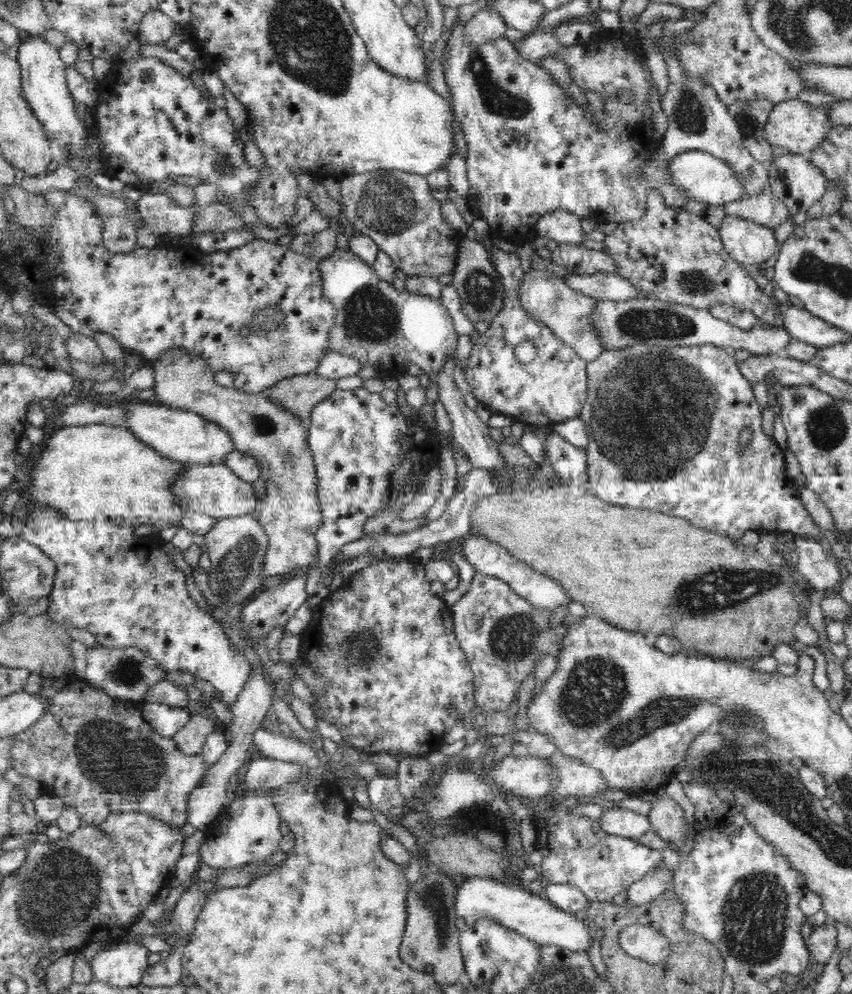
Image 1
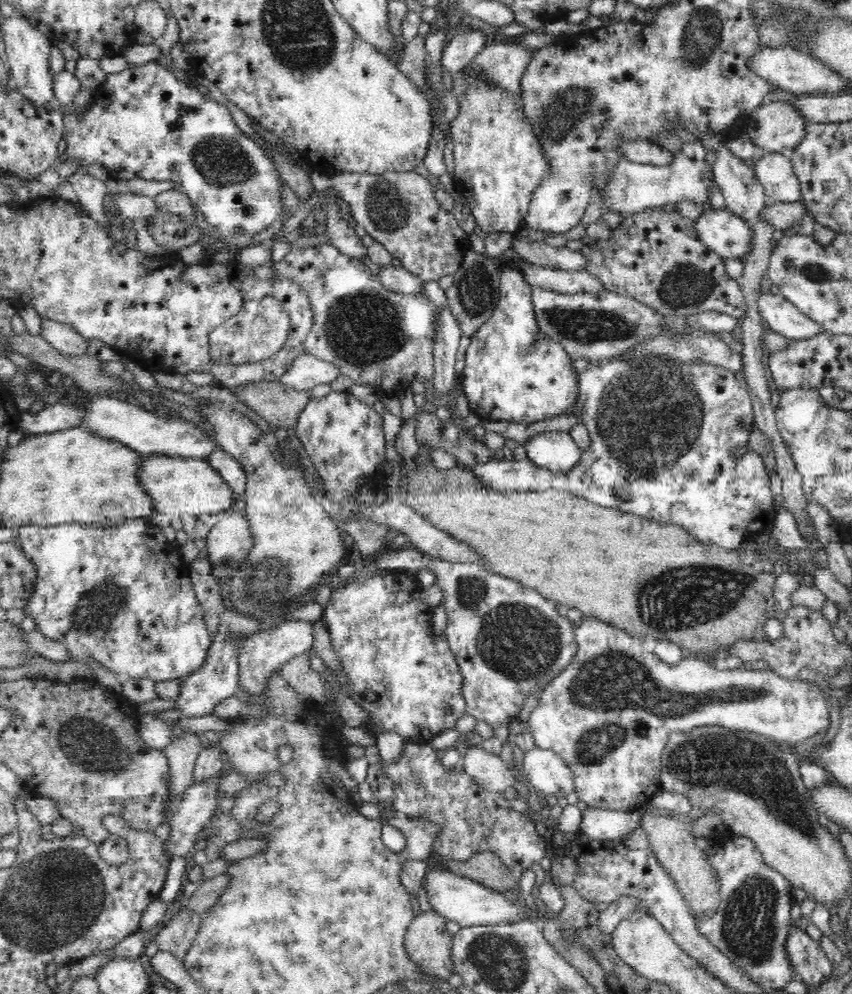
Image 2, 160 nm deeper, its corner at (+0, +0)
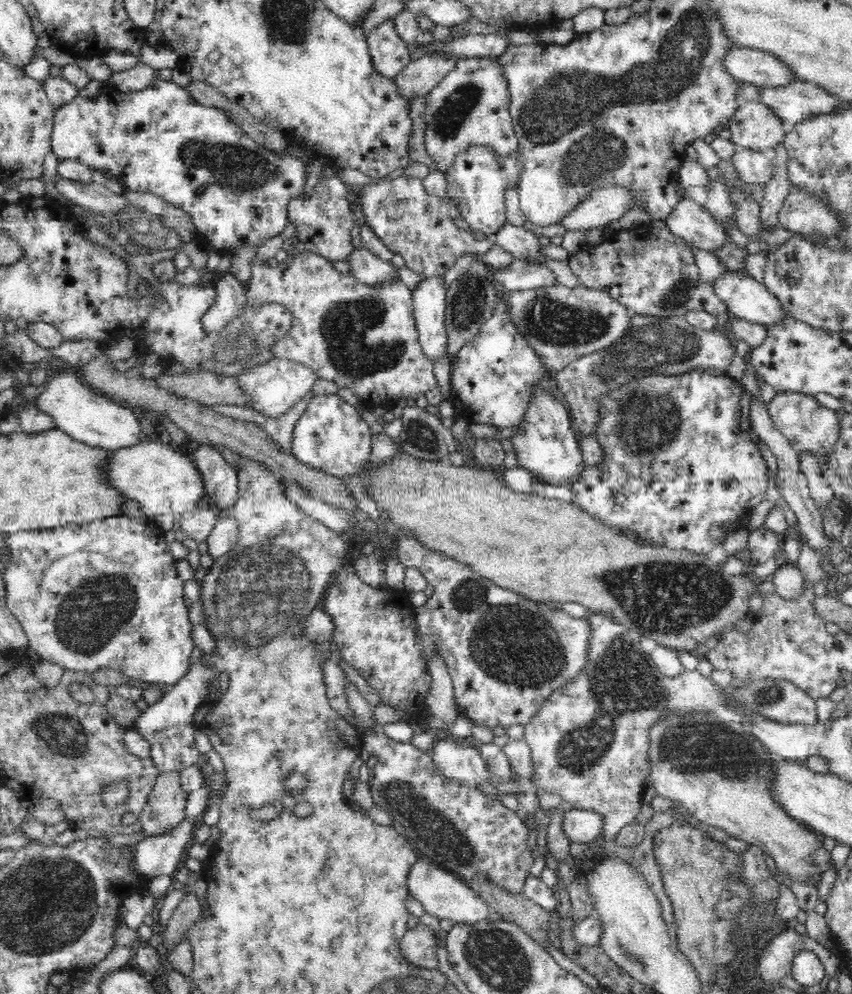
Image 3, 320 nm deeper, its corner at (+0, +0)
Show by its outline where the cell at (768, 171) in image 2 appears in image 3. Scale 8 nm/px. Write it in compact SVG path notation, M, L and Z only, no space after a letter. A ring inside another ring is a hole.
M736 147L730 160L744 182L764 185L772 176L773 162L762 152Z

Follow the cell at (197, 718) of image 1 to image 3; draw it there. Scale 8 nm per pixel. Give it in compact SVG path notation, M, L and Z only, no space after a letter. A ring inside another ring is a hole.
M164 773L157 778L152 792L149 794L147 807L139 816L142 828L140 833L146 837L173 833L184 820L187 792L180 789L179 773Z

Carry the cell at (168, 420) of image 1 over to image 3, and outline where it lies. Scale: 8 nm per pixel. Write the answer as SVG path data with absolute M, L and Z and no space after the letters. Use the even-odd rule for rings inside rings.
M72 369L59 371L44 380L43 391L36 396L34 406L50 416L54 429L94 448L105 451L128 448L141 440L149 440L142 432L141 422L131 406L96 392Z

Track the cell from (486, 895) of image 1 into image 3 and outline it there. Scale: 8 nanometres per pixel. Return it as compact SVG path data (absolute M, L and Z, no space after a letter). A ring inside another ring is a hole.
M420 857L412 864L406 876L406 884L408 896L418 900L418 903L426 909L426 913L438 919L448 918L454 923L470 924L484 920L490 912L486 902L478 899L476 893L464 881L424 858Z

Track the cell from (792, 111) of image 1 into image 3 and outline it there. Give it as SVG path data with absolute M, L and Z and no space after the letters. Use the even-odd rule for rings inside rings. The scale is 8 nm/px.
M758 101L741 102L738 111L725 126L725 133L736 147L770 152L784 141L781 121L768 106Z

